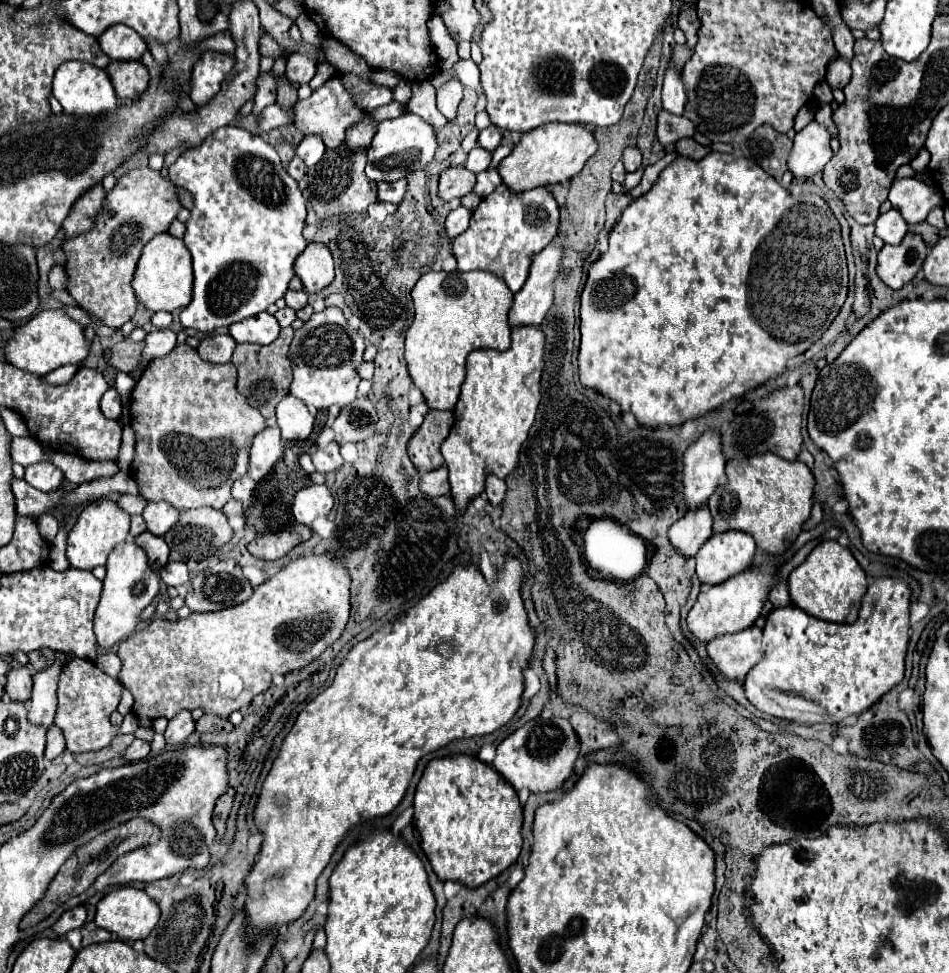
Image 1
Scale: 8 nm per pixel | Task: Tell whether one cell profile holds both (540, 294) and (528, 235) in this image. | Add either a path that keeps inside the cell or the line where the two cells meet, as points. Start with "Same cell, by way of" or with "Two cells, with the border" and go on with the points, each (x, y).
Two cells, with the border (514, 293), (519, 293), (519, 290), (522, 290), (522, 287), (525, 285), (534, 257), (541, 250), (546, 249), (559, 235)

